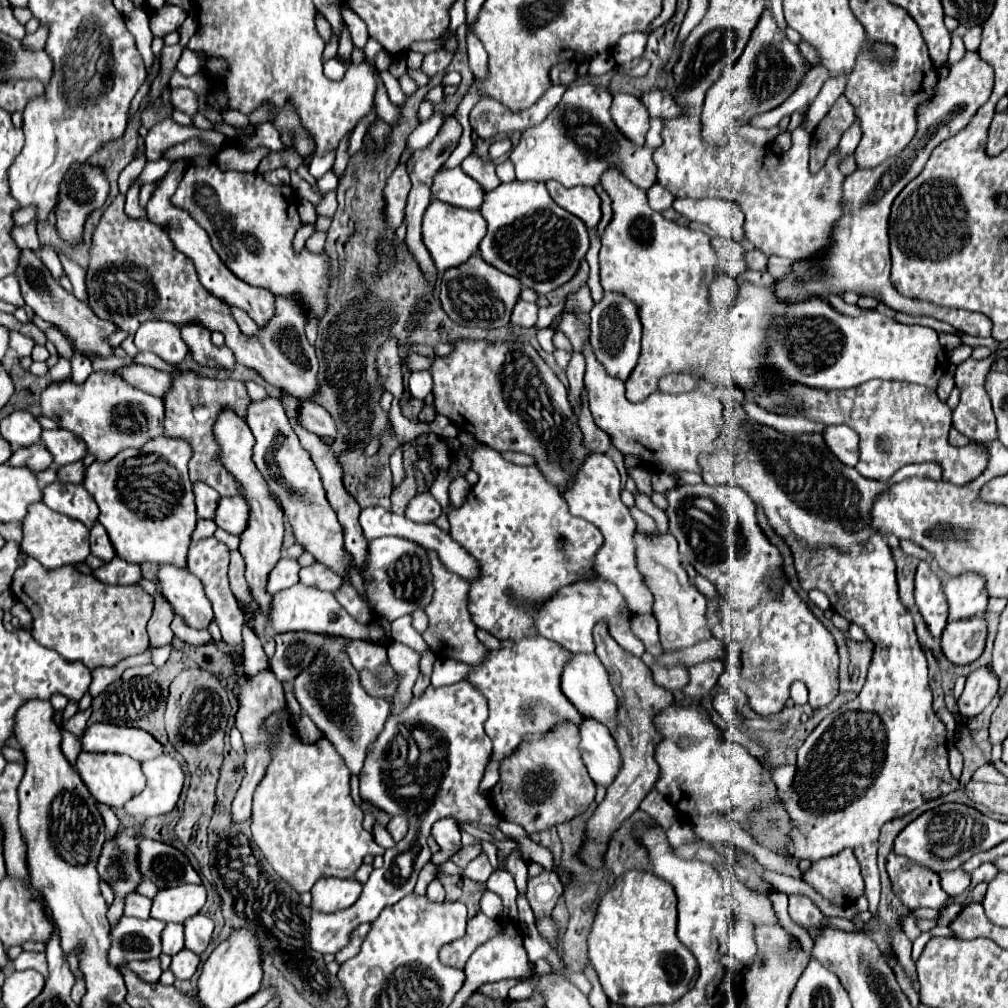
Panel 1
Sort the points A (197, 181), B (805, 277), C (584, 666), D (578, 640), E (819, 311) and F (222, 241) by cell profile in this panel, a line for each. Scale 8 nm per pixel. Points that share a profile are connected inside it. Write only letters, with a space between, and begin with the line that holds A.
A F
B
C
D
E

